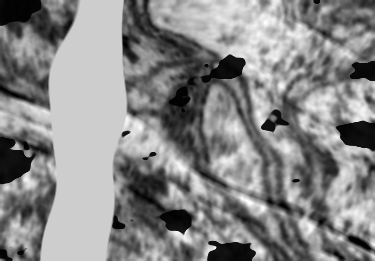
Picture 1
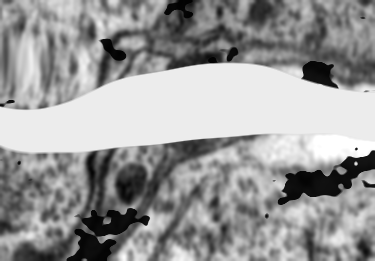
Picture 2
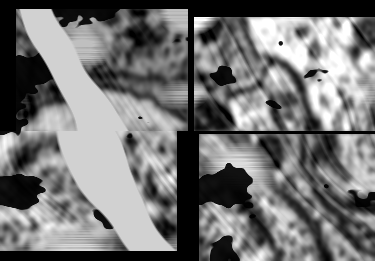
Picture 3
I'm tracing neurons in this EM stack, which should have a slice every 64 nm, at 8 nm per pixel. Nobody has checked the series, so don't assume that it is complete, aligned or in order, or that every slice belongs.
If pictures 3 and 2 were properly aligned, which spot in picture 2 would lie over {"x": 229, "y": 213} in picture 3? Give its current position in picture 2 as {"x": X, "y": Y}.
{"x": 179, "y": 250}

